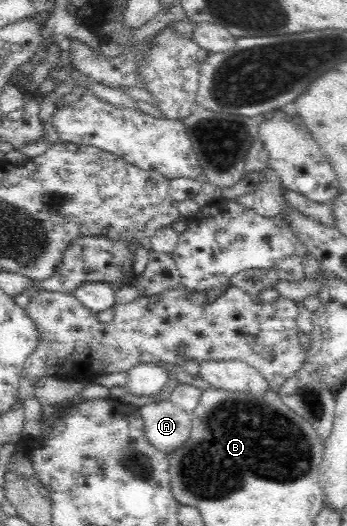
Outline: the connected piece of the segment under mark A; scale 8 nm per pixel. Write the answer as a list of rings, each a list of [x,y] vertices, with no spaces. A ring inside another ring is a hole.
[[[172,401],[147,402],[139,409],[145,436],[160,452],[169,454],[180,448],[181,443],[190,436],[191,413],[184,412]]]

